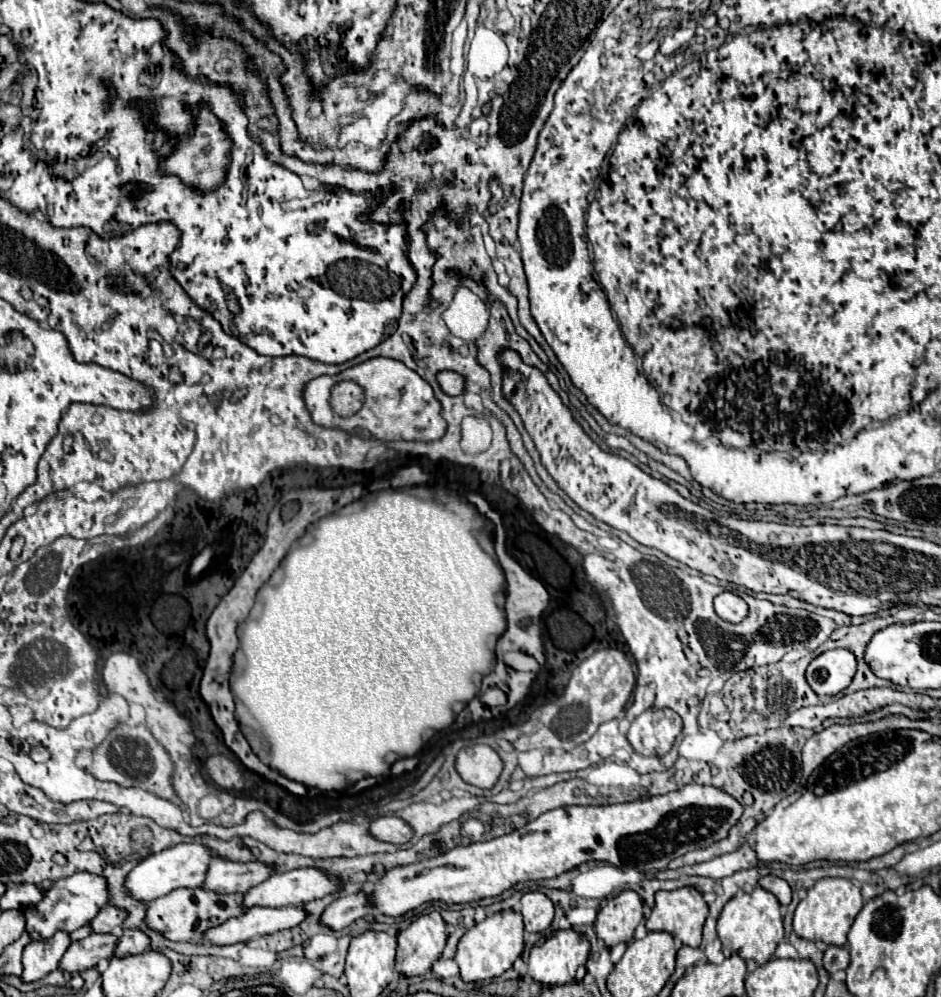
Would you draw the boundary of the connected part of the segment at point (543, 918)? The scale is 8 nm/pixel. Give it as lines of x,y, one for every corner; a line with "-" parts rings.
529,891
521,897
521,915
525,919
525,931
539,933
545,931
553,921
553,903
541,891

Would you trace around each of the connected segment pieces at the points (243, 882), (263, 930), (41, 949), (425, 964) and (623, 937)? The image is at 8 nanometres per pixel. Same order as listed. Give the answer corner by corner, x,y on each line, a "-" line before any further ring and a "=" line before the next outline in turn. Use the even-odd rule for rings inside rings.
213,859
207,871
207,879
203,883
205,889
213,889
215,893
245,893
253,885
269,879
273,875
273,867
261,861
229,861
229,859
=
285,907
285,909
249,909
241,917
233,917
219,927
213,927
205,933
205,939
213,945
231,945
247,943
255,937
269,935
281,929
291,929
305,921
307,913
303,907
=
55,933
49,941
31,941
23,951
23,981
37,981
55,971
69,945
69,933
=
431,911
427,915
417,917
413,923
409,923
409,927
399,931
399,935
397,935
397,963
395,963
395,969
401,975
407,975
407,977
425,975
431,969
433,961
441,957
445,941
447,941
445,921
437,911
=
621,891
615,897
607,897
605,905
601,905
595,921
595,933
605,941
607,947
617,945
621,941
629,943
633,939
633,931
643,919
643,901
635,891

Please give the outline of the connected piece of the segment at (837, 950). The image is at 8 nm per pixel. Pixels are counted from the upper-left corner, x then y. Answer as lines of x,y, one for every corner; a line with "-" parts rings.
829,945
825,951
825,959
823,959
823,967
829,973
835,973
839,969
847,969
849,965
849,951
847,947
837,947
837,945

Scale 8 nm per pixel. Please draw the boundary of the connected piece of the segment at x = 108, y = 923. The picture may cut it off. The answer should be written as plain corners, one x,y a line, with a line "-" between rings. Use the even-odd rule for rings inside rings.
105,905
99,915
91,921
91,927
95,933
111,933
121,927
121,921
125,921
125,909
117,909
115,905

